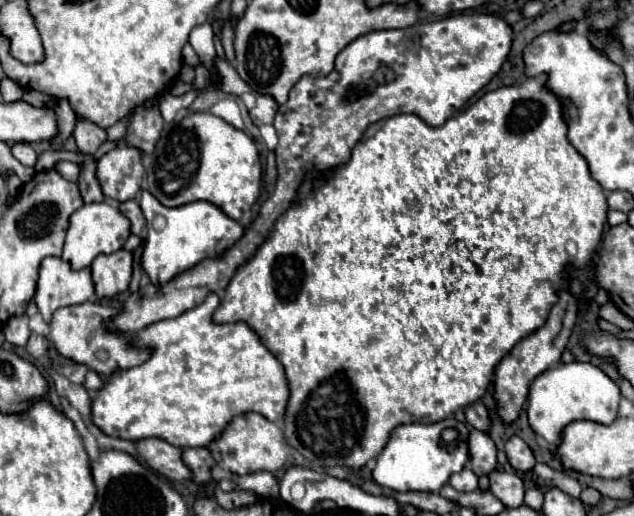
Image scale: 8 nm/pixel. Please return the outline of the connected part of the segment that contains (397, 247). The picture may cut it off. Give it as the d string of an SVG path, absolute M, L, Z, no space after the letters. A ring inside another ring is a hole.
M544 76L526 78L522 84L488 92L464 112L436 128L428 126L414 114L398 114L372 124L352 150L352 158L336 168L324 186L312 190L310 182L302 184L296 206L276 220L264 246L260 246L256 256L240 266L230 280L226 296L214 312L214 322L246 322L264 346L280 360L290 388L284 412L284 438L286 444L298 450L314 470L324 472L332 466L360 468L380 454L388 434L396 426L406 422L434 424L454 414L458 408L466 408L480 400L486 394L500 360L520 338L532 334L546 322L550 306L558 300L556 290L568 286L562 278L564 266L574 262L574 266L582 268L592 262L592 254L598 248L606 224L606 194L600 184L592 180L586 160L568 142L560 102L544 88L544 80ZM568 242L576 244L574 254L566 250Z

